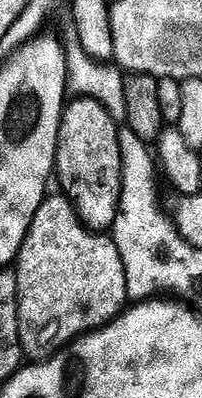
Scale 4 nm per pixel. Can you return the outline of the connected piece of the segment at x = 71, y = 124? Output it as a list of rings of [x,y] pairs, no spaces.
[[[84,97],[72,98],[62,108],[62,119],[63,124],[57,127],[54,170],[63,186],[60,187],[62,194],[71,202],[79,215],[79,222],[88,231],[110,232],[115,226],[115,218],[119,216],[119,194],[123,188],[120,128],[102,104]]]

